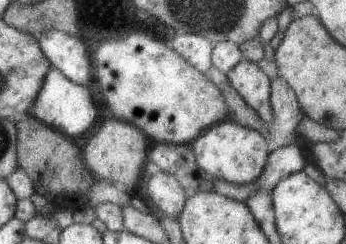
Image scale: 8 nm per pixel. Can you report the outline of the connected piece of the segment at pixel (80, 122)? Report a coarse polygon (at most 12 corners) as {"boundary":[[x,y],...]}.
{"boundary":[[53,66],[30,115],[72,137],[98,119],[90,89]]}

